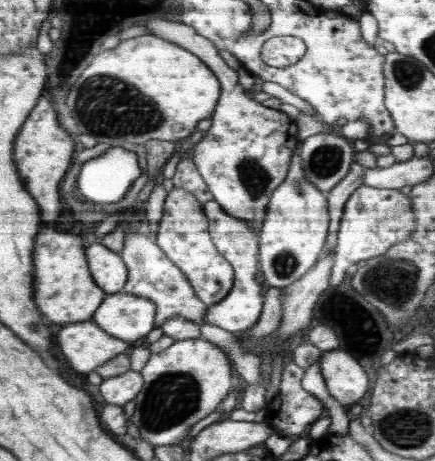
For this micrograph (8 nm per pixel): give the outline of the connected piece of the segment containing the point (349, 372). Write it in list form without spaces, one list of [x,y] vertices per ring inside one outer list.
[[[323,352],[319,365],[327,392],[341,406],[356,404],[369,390],[363,367],[347,352]]]

